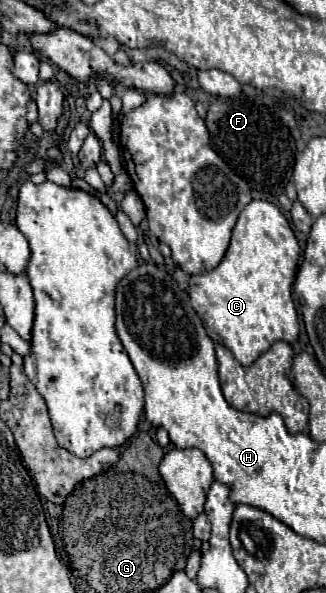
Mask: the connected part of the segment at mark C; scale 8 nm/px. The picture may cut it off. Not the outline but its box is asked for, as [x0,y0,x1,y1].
[190,200,300,366]

